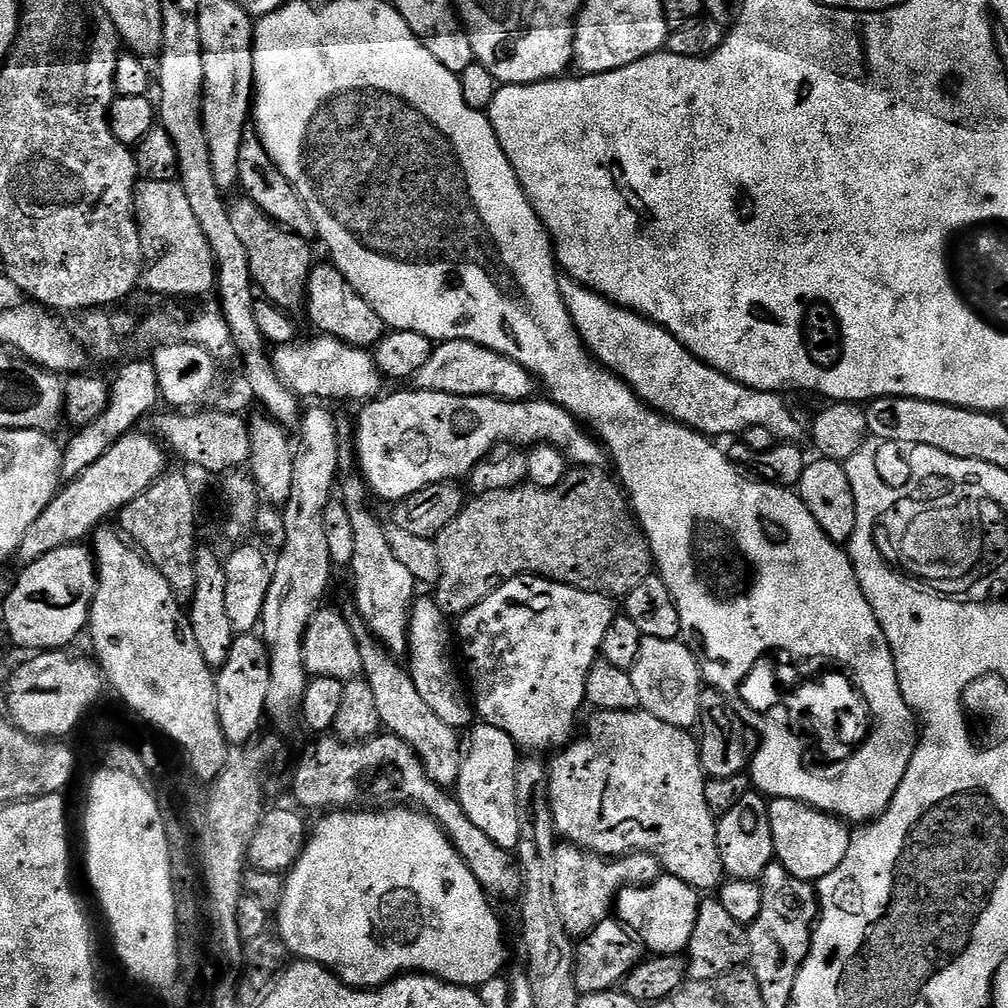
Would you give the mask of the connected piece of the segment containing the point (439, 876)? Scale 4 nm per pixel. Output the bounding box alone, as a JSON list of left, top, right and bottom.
[274,806,505,990]

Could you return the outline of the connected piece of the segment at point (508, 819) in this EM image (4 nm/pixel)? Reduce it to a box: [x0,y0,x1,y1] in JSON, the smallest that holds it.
[454,722,520,850]

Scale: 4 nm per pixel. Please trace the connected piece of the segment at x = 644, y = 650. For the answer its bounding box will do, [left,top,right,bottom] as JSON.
[630,636,702,730]

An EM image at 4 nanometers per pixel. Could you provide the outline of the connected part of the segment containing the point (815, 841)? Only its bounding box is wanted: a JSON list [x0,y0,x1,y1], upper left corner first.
[768,799,853,882]

